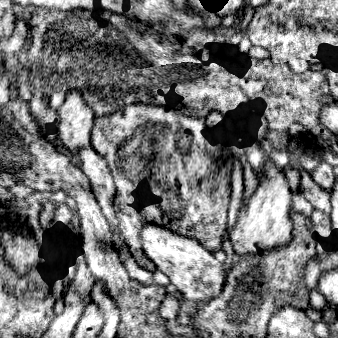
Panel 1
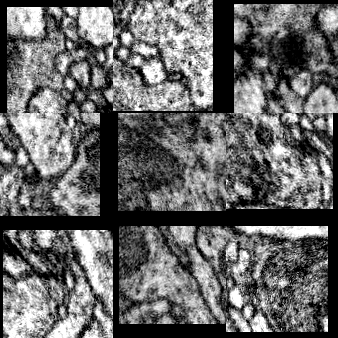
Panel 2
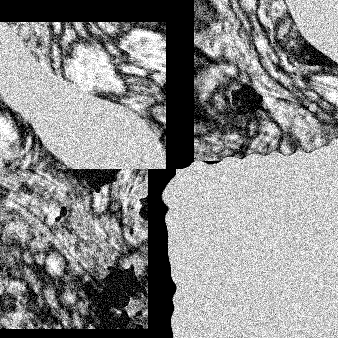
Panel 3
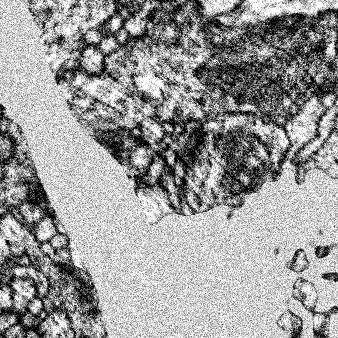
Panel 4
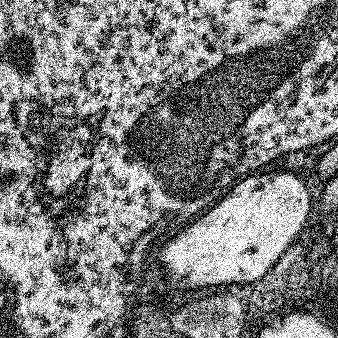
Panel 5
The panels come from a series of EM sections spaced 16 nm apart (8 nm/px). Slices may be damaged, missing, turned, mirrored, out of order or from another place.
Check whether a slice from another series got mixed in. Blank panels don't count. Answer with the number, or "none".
5

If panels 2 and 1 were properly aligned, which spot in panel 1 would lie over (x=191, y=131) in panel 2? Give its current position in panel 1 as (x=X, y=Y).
(x=176, y=46)

